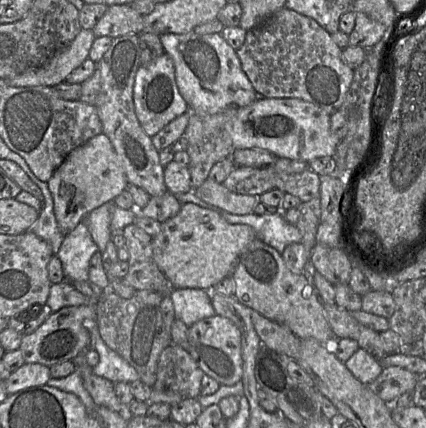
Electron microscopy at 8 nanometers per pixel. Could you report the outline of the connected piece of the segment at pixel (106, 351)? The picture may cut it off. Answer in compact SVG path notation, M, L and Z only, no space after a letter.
M97 321L91 327L91 349L99 355L99 362L93 367L93 373L113 383L134 382L140 380L137 371L119 354L110 349L99 333Z

